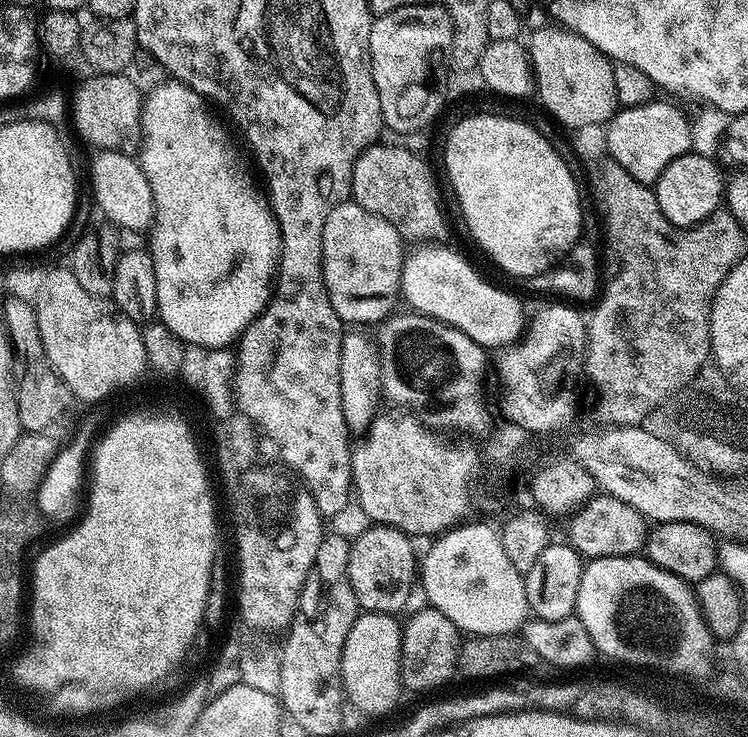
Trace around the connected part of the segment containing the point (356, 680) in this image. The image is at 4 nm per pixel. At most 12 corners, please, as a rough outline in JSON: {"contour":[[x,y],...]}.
{"contour":[[357,615],[342,654],[347,703],[384,716],[400,700],[402,624]]}

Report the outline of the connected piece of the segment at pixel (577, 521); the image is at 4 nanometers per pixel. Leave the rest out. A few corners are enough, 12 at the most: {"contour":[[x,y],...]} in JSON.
{"contour":[[597,494],[571,517],[581,557],[635,556],[649,521]]}

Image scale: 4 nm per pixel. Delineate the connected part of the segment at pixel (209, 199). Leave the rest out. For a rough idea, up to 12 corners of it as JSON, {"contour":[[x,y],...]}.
{"contour":[[203,96],[140,109],[159,323],[224,350],[280,224]]}

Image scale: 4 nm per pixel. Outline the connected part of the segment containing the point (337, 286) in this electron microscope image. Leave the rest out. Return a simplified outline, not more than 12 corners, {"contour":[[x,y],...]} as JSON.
{"contour":[[355,202],[322,230],[324,281],[348,326],[401,299],[405,241]]}

